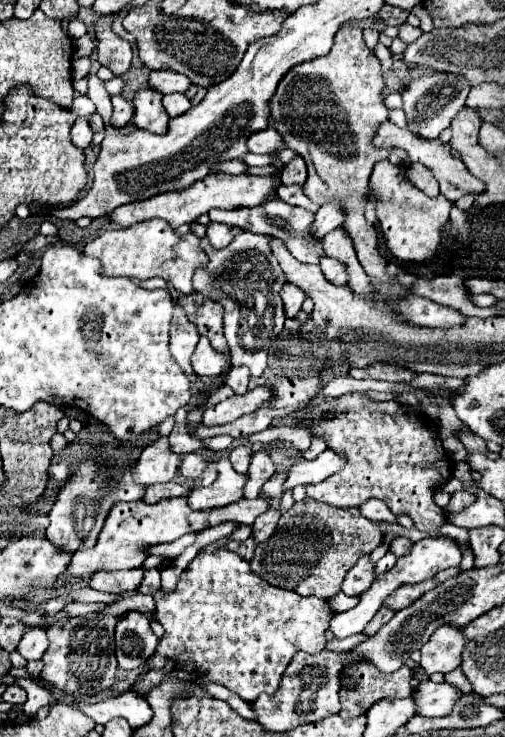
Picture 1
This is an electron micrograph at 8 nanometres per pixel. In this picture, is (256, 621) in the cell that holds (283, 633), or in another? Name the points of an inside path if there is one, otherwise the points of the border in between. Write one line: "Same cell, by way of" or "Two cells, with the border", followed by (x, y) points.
Same cell, by way of (279, 635)

